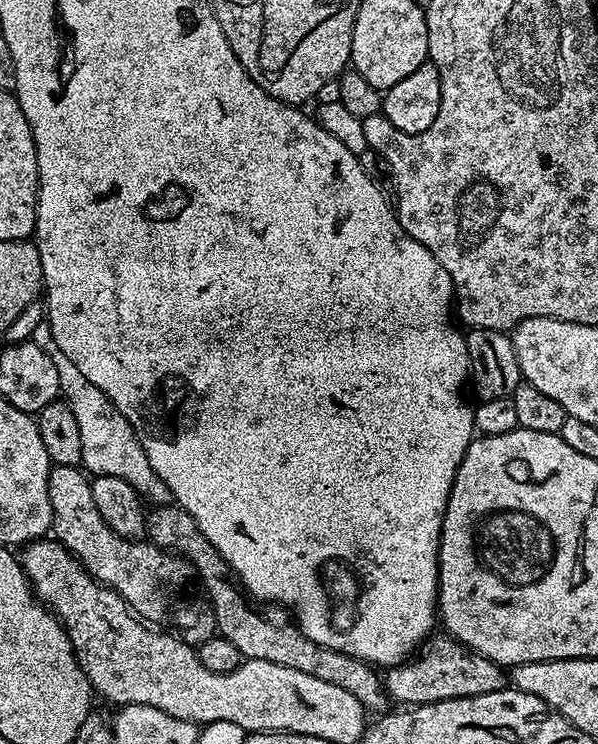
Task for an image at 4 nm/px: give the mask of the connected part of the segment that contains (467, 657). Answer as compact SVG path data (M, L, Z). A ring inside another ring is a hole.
M433 634L428 637L422 650L404 661L387 669L387 674L383 677L384 691L388 693L393 701L396 700L400 706L415 706L418 704L433 704L443 700L453 700L454 698L470 698L478 694L490 694L497 692L499 688L505 687L506 672L501 665L496 664L490 658L479 656L474 651L466 650L464 645L458 643L447 634Z

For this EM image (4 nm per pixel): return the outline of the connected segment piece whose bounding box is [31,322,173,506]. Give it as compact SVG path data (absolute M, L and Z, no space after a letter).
M46 322L41 324L34 330L31 339L42 350L46 350L46 354L50 354L50 362L54 362L58 370L60 396L70 405L78 422L82 450L80 464L83 471L92 476L113 476L130 482L130 486L134 486L149 505L173 503L170 486L166 486L166 482L162 482L162 478L154 474L154 466L150 466L150 458L146 458L146 450L142 450L142 442L138 442L136 431L130 426L128 419L112 405L106 394L102 394L102 390L98 390L98 386L94 386L94 382L80 373L78 366L74 366L74 362L70 362L70 358L66 358L62 350L58 350L52 327Z

